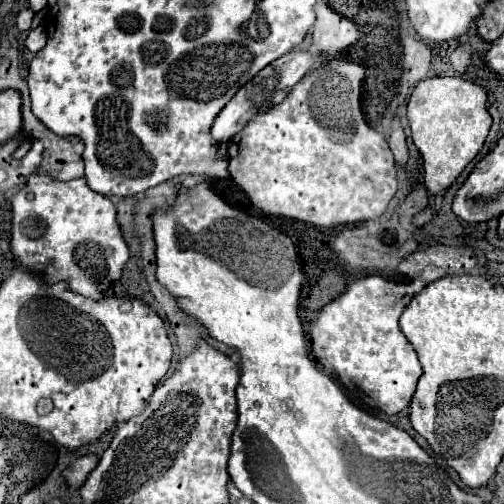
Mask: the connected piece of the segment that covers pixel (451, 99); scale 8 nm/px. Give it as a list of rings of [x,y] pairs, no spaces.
[[[432,77],[416,85],[406,115],[412,129],[412,141],[424,161],[424,183],[432,195],[448,189],[482,149],[492,127],[486,99],[488,93],[480,85],[460,77]]]

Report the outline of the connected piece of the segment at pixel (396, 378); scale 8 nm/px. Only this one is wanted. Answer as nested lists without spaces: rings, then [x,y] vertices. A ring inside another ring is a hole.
[[[380,275],[364,277],[348,287],[344,295],[324,305],[318,317],[318,331],[324,335],[324,353],[340,383],[368,407],[396,415],[410,405],[416,383],[422,377],[418,355],[398,327],[406,305],[426,287],[424,279],[394,283]]]

